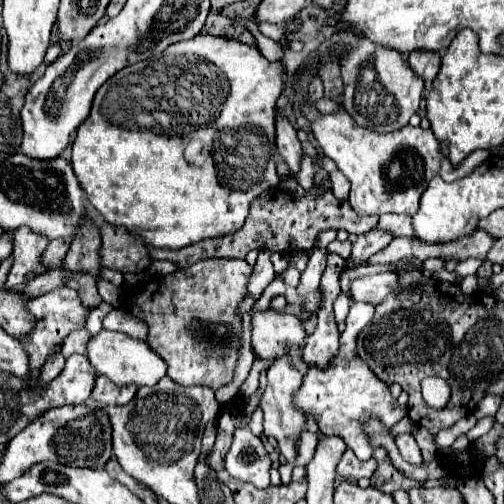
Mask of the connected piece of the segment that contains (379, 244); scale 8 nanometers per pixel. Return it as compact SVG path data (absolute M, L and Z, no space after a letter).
M370 230L362 236L358 236L358 240L352 246L352 254L348 258L346 270L358 268L358 266L366 266L366 260L376 254L378 250L382 250L384 246L388 246L388 242L392 240L392 234L384 232L384 230Z

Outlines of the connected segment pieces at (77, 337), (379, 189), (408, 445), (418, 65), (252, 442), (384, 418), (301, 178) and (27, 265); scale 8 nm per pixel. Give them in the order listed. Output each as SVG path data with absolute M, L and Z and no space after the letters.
M84 328L74 330L72 334L68 334L68 336L64 338L62 356L64 356L64 358L70 358L72 354L84 354L88 340L90 340L90 334L88 334Z
M342 108L336 114L322 116L312 122L312 132L324 154L332 158L338 164L338 170L342 170L342 174L350 180L350 206L358 214L366 216L384 212L414 216L418 212L420 196L432 176L442 176L446 182L456 182L490 158L490 150L474 150L458 168L452 168L448 158L440 154L440 146L432 130L412 128L408 124L392 134L376 134L360 128Z
M400 434L396 436L396 446L400 450L400 454L404 456L406 462L410 464L422 464L422 452L414 440L412 434Z
M420 50L420 54L410 54L408 56L408 64L410 64L410 68L426 82L426 84L430 84L434 78L436 78L436 74L440 72L440 54L424 54L422 50Z
M254 396L244 404L240 410L238 428L234 432L232 446L224 458L226 470L230 476L250 482L256 488L268 488L270 486L270 466L272 460L258 436L250 430L250 416L256 410Z
M354 302L350 306L350 314L346 318L346 330L340 336L340 350L338 356L332 360L332 366L328 366L328 370L310 368L308 374L304 376L300 392L296 394L296 406L300 406L306 414L316 416L320 432L326 436L330 434L342 436L346 446L352 448L360 460L368 460L372 456L371 443L362 428L366 420L378 418L390 428L407 414L406 409L396 402L396 398L392 398L390 386L380 378L376 378L370 366L362 362L356 352L358 334L366 324L372 322L372 316L374 316L372 304Z
M306 156L304 162L302 162L302 168L300 168L300 174L294 174L294 178L298 180L298 184L300 184L304 190L308 190L308 188L312 186L312 182L314 182L314 172L316 172L314 162Z
M16 230L12 242L14 242L14 266L6 278L6 288L14 288L22 284L28 272L42 274L40 254L48 246L44 238L36 238L36 234L28 230Z

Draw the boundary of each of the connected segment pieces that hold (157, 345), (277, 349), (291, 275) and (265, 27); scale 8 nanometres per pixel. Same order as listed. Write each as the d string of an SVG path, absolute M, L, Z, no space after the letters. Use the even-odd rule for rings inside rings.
M206 260L196 262L196 266L190 266L188 270L176 270L162 280L154 282L154 292L142 292L134 300L128 300L126 306L130 312L140 318L148 326L148 338L146 342L150 348L162 356L168 364L168 376L186 386L210 386L212 390L218 390L220 386L226 386L234 380L238 356L240 356L240 334L242 334L242 318L238 316L240 302L248 296L248 278L252 276L254 268L246 260ZM224 326L222 334L216 334L214 328Z
M274 310L252 316L252 348L260 358L282 358L290 346L300 346L304 338L306 330L300 316Z
M288 266L284 272L280 272L280 274L276 274L276 276L280 276L288 288L298 288L302 272L300 272L296 266Z
M260 22L258 24L258 28L260 28L260 32L264 34L264 36L268 36L268 38L272 38L272 40L286 40L286 36L284 36L284 30L282 30L282 26L278 26L278 24L268 24L268 22Z

